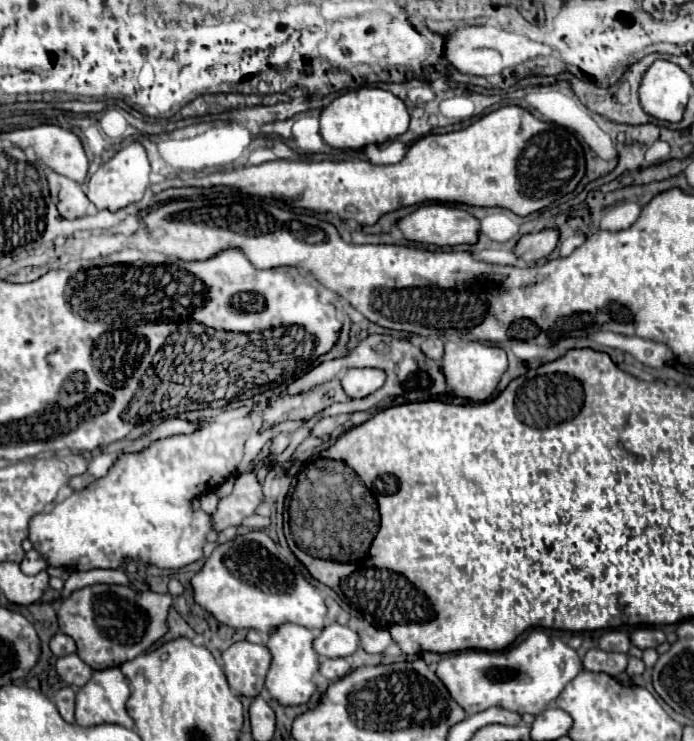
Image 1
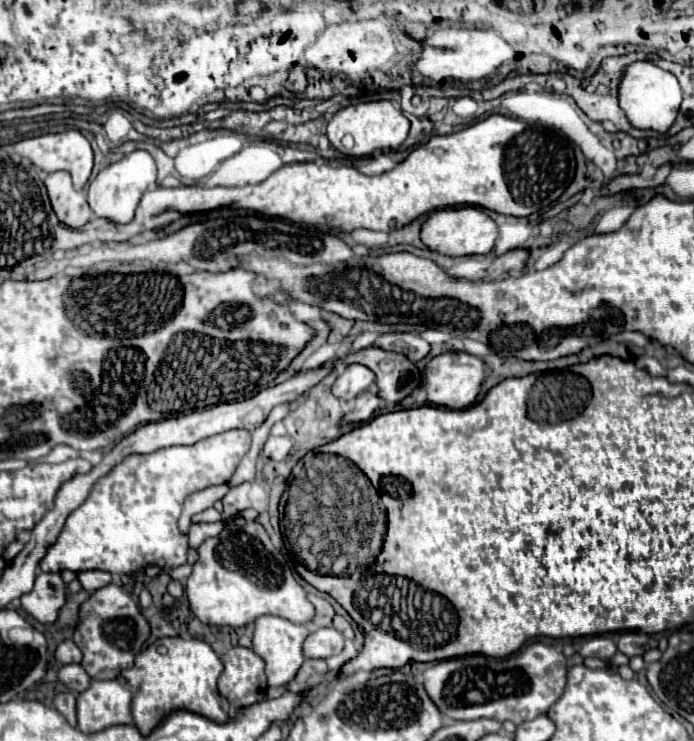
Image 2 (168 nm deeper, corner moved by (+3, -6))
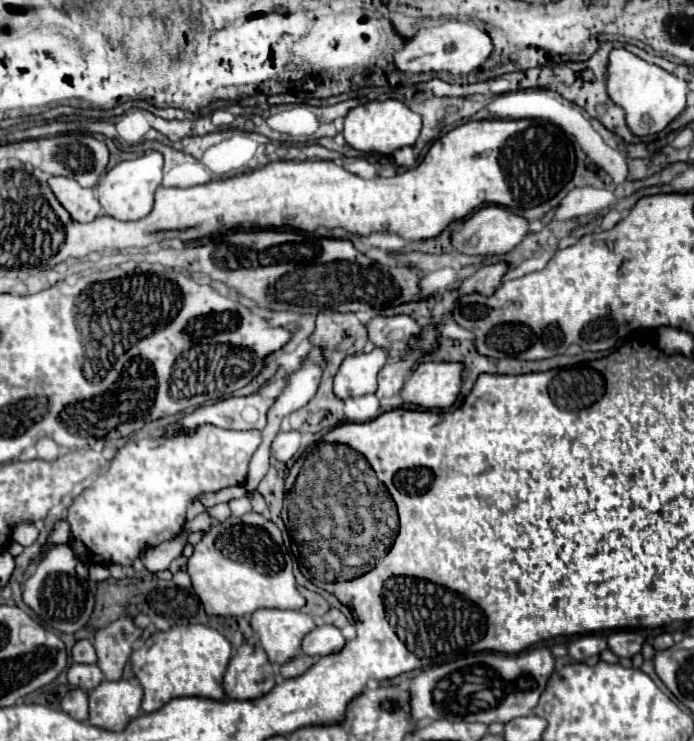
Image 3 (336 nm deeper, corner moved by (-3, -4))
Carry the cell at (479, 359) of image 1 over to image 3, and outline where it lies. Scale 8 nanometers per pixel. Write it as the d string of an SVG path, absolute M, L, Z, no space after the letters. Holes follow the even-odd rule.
M422 362L406 382L402 398L408 404L448 410L458 400L462 370L460 362Z

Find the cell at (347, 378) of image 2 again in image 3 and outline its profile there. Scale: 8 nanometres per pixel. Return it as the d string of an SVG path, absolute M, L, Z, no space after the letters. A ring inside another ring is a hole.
M374 348L370 354L348 356L338 374L334 376L334 394L342 400L350 396L364 396L376 392L376 376L386 364L388 354L380 348Z

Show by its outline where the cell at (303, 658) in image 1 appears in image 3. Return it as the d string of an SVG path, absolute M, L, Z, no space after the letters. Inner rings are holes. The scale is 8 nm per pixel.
M256 610L250 624L268 660L278 666L298 656L302 638L316 628L312 616L300 610Z

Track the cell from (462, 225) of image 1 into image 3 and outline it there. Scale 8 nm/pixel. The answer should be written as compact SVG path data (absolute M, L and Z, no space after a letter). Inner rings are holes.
M484 206L476 210L472 216L468 216L462 224L460 230L454 230L450 236L452 246L462 252L462 254L506 254L510 252L516 244L522 242L522 238L528 234L528 222L508 208L502 206Z

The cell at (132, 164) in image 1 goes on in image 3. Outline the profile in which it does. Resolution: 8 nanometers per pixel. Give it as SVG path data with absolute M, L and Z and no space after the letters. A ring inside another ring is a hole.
M146 152L144 156L128 162L116 164L112 170L104 174L104 178L96 186L98 202L102 204L104 212L116 220L130 222L148 216L154 204L154 192L162 182L162 154L160 152Z

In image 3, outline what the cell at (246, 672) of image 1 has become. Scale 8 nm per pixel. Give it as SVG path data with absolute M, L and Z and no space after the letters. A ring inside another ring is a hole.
M242 644L224 674L224 692L230 700L256 700L274 688L274 666L260 646Z

